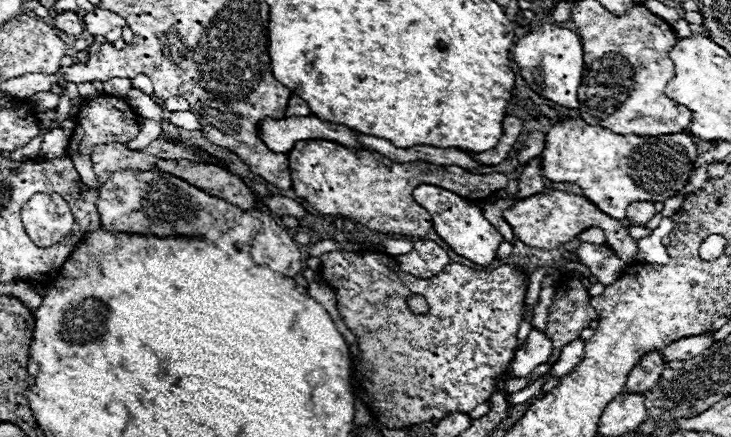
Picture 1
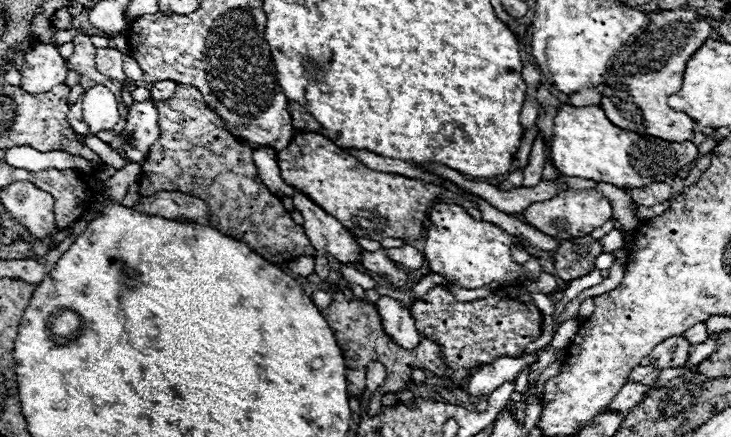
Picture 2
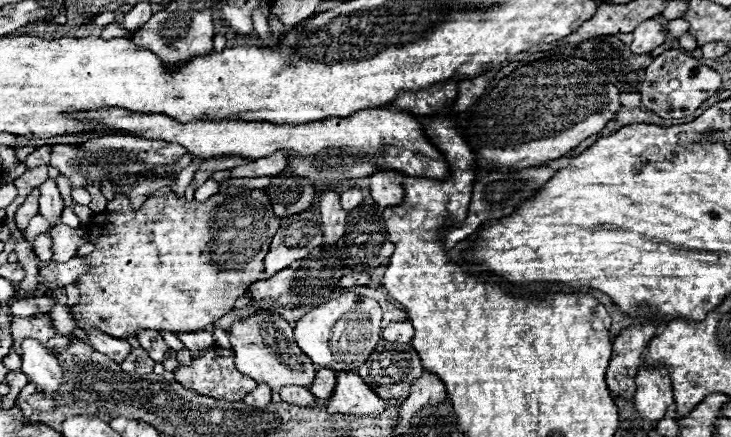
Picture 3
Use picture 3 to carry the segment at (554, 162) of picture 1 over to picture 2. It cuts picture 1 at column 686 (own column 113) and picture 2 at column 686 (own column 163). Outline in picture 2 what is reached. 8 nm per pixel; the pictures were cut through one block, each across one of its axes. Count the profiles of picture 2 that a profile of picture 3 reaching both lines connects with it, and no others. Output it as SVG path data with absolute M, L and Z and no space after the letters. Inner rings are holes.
M562 104L554 118L554 136L550 142L550 154L552 154L554 166L564 176L578 176L578 178L586 178L586 180L594 180L594 182L606 182L606 184L626 188L626 190L646 188L656 182L668 182L674 176L678 176L678 172L686 164L694 162L700 156L698 148L692 142L668 142L668 140L660 140L654 136L644 138L636 132L622 130L622 128L614 126L612 122L608 122L604 110L600 110L598 106L574 108L568 104Z

